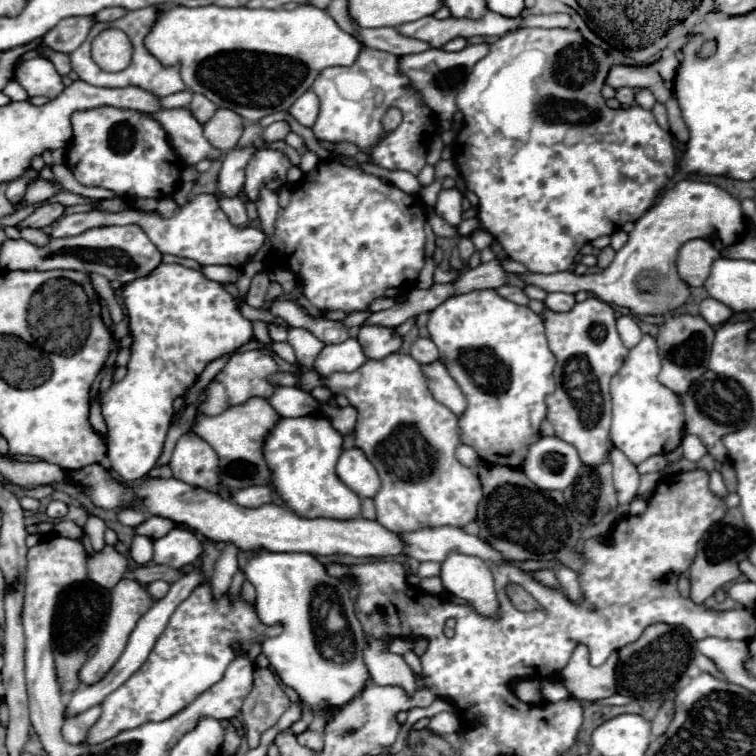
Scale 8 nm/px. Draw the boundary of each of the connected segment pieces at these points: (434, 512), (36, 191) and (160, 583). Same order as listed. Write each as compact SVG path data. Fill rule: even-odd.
M390 354L384 360L368 360L354 372L338 372L332 374L328 380L320 380L316 372L302 372L302 374L274 374L270 376L272 384L280 386L296 386L300 384L302 390L310 392L314 386L328 386L334 394L342 394L348 398L350 406L358 410L358 420L354 428L354 446L366 452L366 458L374 464L382 478L382 488L374 496L378 522L388 528L390 532L414 532L414 528L440 528L440 526L456 526L464 528L468 522L476 520L476 508L482 500L482 486L478 474L460 464L456 458L456 448L462 444L458 440L458 418L442 404L432 400L430 388L426 384L426 376L422 376L420 364L410 354ZM400 434L400 444L382 444L390 442Z
M38 178L34 184L30 184L30 186L26 188L24 200L18 204L18 208L26 206L26 204L30 204L30 202L42 202L42 200L58 194L60 190L62 190L62 186L60 186L58 182L56 182L56 184L48 184L48 182L44 182L44 180Z
M154 580L154 582L150 582L150 584L148 584L148 592L152 594L152 598L154 598L154 600L164 598L164 596L166 596L166 592L168 592L168 588L170 588L170 584L168 584L168 582L164 582L164 580Z

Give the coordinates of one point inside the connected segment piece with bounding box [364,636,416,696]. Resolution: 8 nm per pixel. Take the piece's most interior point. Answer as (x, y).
(386, 669)

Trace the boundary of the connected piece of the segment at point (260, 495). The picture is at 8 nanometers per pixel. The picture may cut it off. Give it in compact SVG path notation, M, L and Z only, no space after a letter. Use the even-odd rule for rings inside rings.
M252 486L232 494L232 500L244 508L260 508L262 504L272 502L272 490L268 486Z

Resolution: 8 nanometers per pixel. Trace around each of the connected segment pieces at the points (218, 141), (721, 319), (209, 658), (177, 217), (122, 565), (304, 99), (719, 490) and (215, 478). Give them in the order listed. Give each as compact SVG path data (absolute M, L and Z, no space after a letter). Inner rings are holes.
M218 108L216 114L204 124L206 140L224 154L238 144L242 130L244 120L234 110L222 110L222 108Z
M706 298L706 300L700 302L700 316L702 316L710 326L720 326L720 324L732 320L734 312L732 312L728 306L724 306L722 302L718 302L718 300L714 300L714 298Z
M210 586L194 588L194 592L172 614L142 668L104 700L102 716L88 732L86 742L104 742L118 732L138 728L146 722L168 720L222 678L226 666L236 656L232 642L240 642L242 652L246 652L254 640L262 642L278 632L282 632L280 626L264 626L256 616L256 608L248 606L240 598L236 598L236 602L230 602L228 598L216 602L212 600Z
M200 194L182 208L172 218L160 218L156 212L142 212L136 208L126 208L124 212L98 212L90 210L84 214L68 214L58 220L58 226L52 228L52 238L70 238L86 232L88 228L96 226L114 226L114 224L138 224L146 236L154 242L154 246L164 254L184 256L192 258L200 264L226 264L242 268L248 264L248 260L258 252L258 248L264 244L264 232L256 228L238 230L228 222L228 216L220 210L214 194Z
M106 546L102 552L94 554L94 558L88 558L88 578L106 590L112 590L118 580L126 578L128 570L128 558L118 554L114 546Z
M306 90L290 108L290 114L302 126L312 126L318 116L318 96L312 90Z
M710 472L710 490L718 496L718 498L726 498L728 496L728 490L726 490L726 486L724 486L724 480L722 480L722 474L720 472Z
M186 432L174 446L170 470L174 478L186 480L196 488L210 488L210 492L220 492L222 478L218 468L218 456L210 444L206 444L194 432Z

